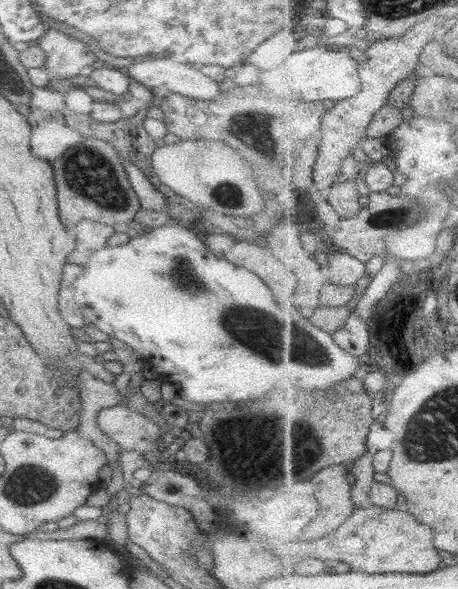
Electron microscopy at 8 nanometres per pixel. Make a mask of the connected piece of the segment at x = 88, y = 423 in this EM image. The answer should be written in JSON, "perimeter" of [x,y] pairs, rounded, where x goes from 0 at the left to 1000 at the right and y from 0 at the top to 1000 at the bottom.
{"perimeter":[[[175,625],[168,638],[177,694],[170,705],[175,715],[164,730],[199,747],[201,754],[227,769],[234,784],[258,783],[262,762],[249,747],[218,732],[210,720],[210,705],[221,693],[266,684],[269,674],[260,671],[242,645],[207,640],[181,625]]]}

